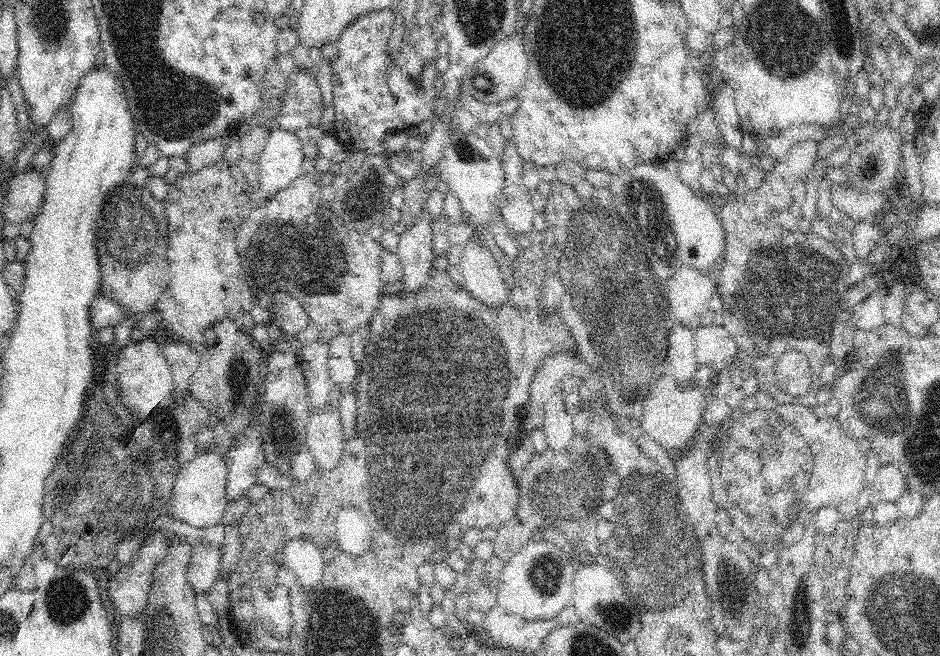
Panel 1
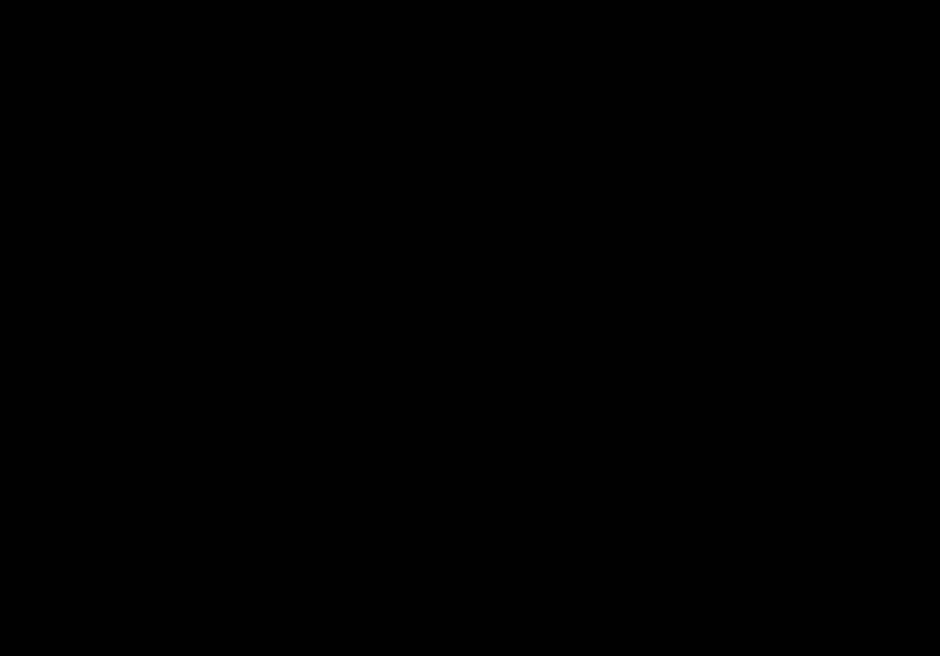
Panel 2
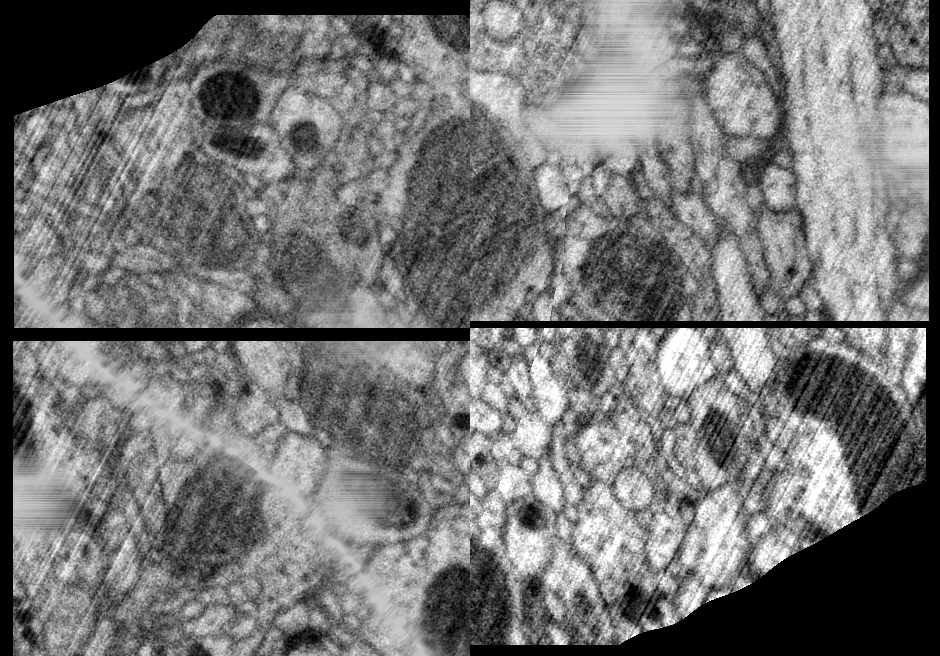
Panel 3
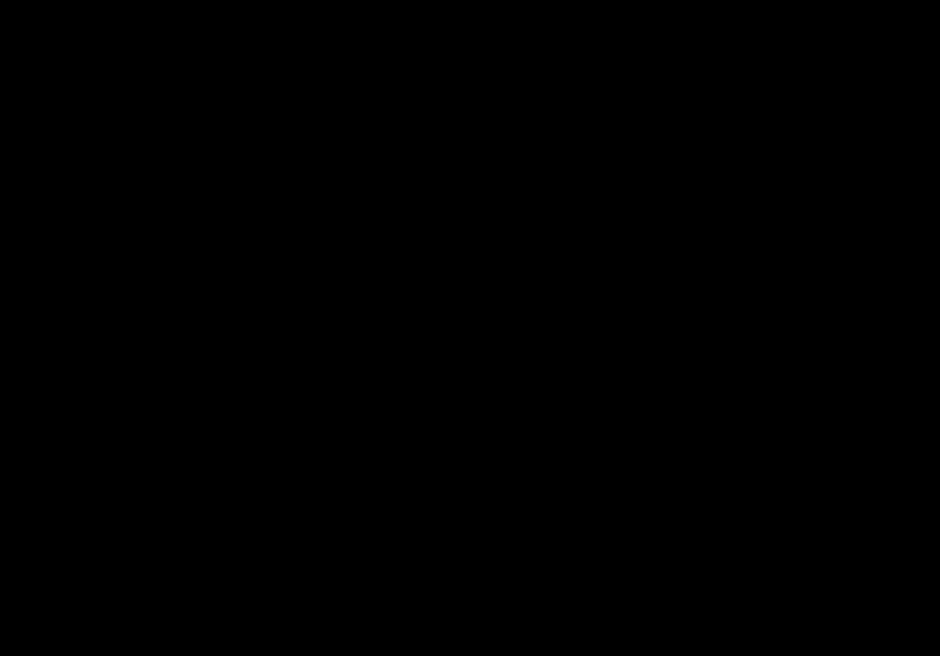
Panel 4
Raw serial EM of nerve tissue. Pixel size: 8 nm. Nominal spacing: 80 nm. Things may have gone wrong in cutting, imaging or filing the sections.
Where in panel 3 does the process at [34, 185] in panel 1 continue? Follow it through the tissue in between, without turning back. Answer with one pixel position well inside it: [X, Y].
[910, 240]

